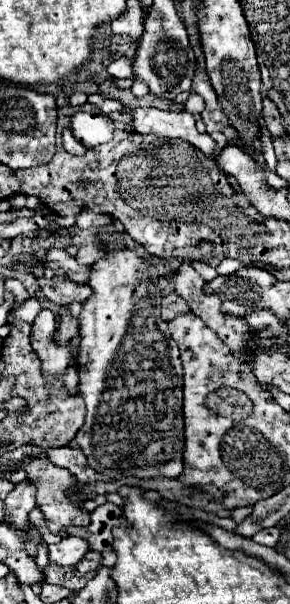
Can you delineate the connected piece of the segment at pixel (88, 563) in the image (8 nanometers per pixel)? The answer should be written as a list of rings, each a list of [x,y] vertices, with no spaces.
[[[89,551],[89,555],[85,555],[85,559],[81,559],[81,563],[77,563],[75,567],[77,567],[79,571],[83,571],[83,573],[87,573],[87,571],[97,571],[99,565],[101,565],[101,559],[103,559],[103,555],[101,555],[99,551]]]

